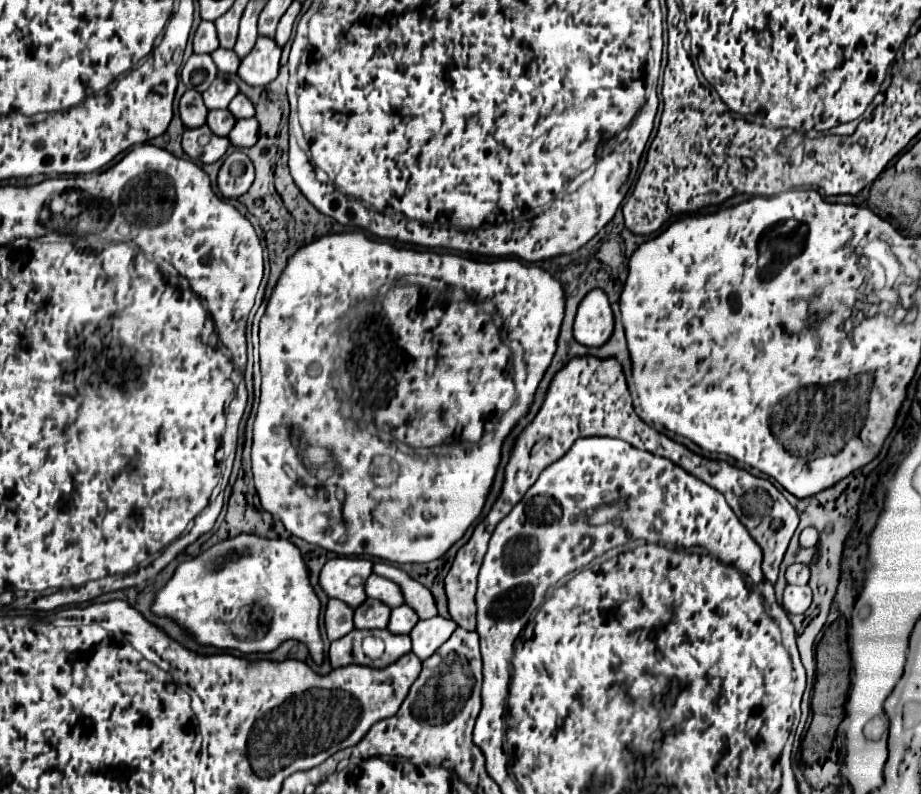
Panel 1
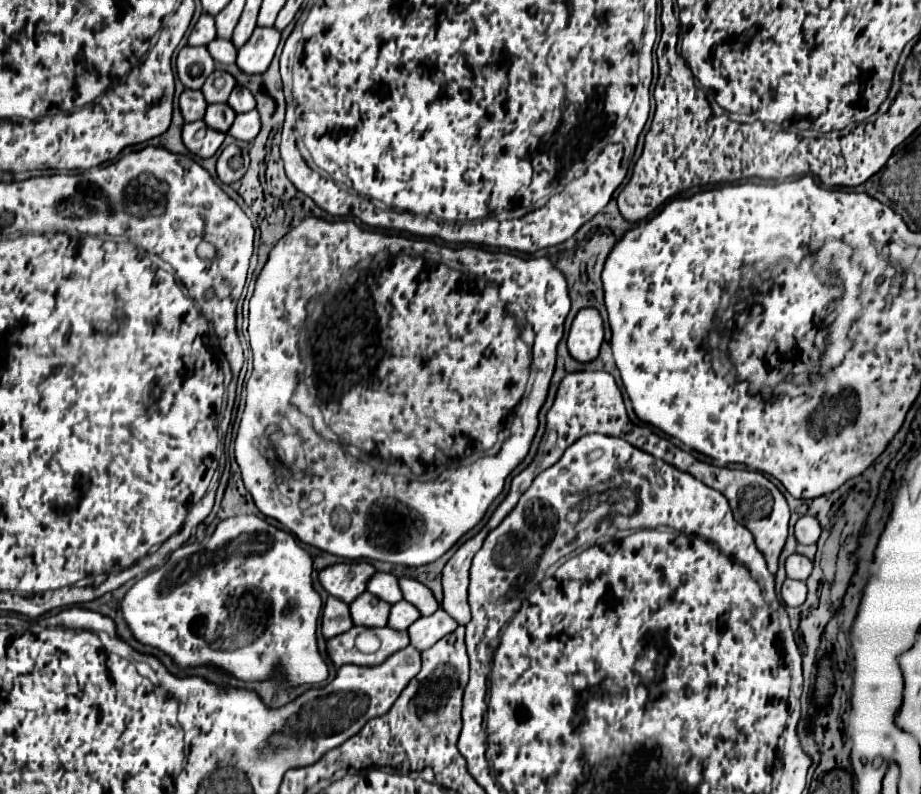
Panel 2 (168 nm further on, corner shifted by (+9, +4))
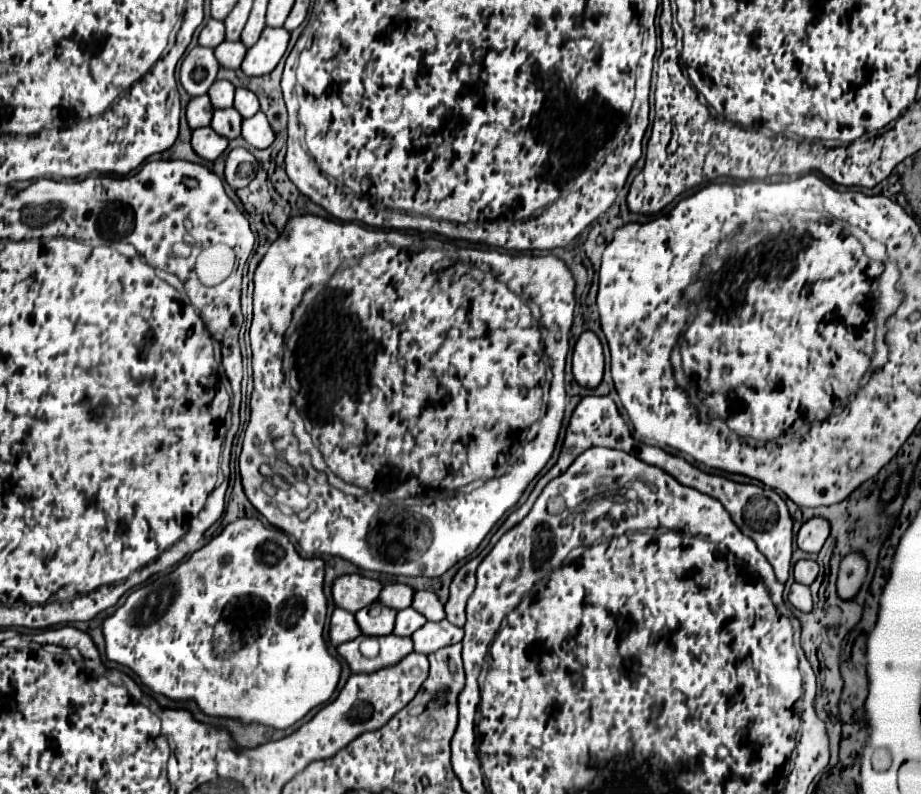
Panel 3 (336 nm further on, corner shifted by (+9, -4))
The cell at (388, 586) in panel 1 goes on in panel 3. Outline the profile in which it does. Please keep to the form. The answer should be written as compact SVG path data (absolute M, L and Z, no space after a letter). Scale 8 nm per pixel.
M389 583L389 585L383 587L383 591L381 591L381 595L379 595L379 601L385 603L387 607L395 609L395 611L401 611L401 609L411 607L411 603L413 603L413 593L415 593L415 589L409 587L409 585Z

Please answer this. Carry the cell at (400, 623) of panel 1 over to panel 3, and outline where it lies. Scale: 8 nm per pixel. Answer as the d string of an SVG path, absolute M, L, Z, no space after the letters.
M409 607L409 609L403 609L397 613L397 623L395 623L393 633L395 635L413 635L425 623L427 623L427 619L421 613L417 613L413 607Z

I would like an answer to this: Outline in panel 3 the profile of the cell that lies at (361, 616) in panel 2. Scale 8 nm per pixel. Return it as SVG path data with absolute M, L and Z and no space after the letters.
M375 601L375 603L367 605L365 609L357 611L355 617L357 617L357 623L359 623L363 635L379 637L379 635L389 635L393 631L395 615L397 615L395 609L389 609L383 603Z

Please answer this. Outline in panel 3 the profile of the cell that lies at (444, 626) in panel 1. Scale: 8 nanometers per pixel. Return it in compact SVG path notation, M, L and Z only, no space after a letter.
M443 619L439 623L425 623L411 637L415 643L415 651L429 655L429 653L435 653L447 645L459 643L463 639L463 629L451 625L449 621Z

